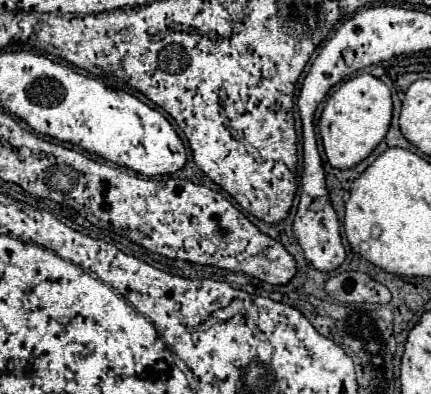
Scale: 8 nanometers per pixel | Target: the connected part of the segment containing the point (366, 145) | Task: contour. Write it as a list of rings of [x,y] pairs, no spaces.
[[[358,74],[340,84],[340,88],[326,102],[318,128],[330,166],[338,169],[354,168],[370,156],[370,152],[384,140],[392,120],[390,88],[372,74]]]

